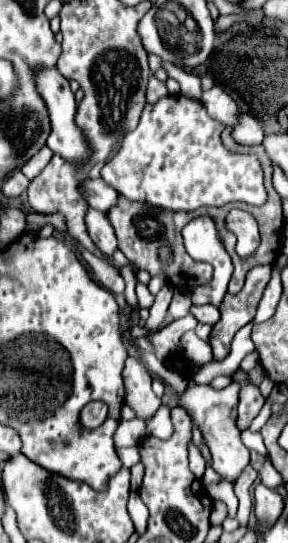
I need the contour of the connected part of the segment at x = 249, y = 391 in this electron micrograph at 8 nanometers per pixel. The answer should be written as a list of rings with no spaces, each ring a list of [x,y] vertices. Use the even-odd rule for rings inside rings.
[[[236,372],[232,376],[232,380],[242,384],[242,392],[240,392],[240,404],[238,404],[238,424],[240,430],[246,430],[250,426],[250,422],[256,418],[256,414],[260,412],[260,408],[264,406],[266,398],[258,392],[256,386],[250,386],[246,382],[246,374]]]

